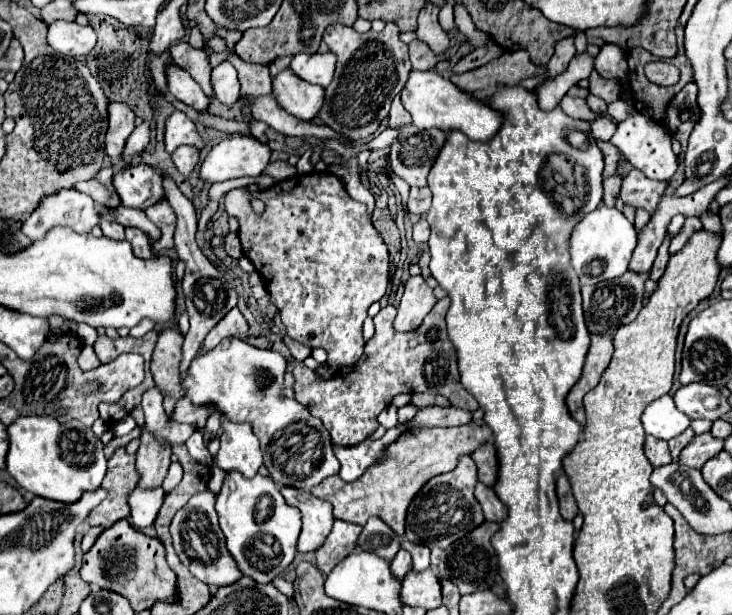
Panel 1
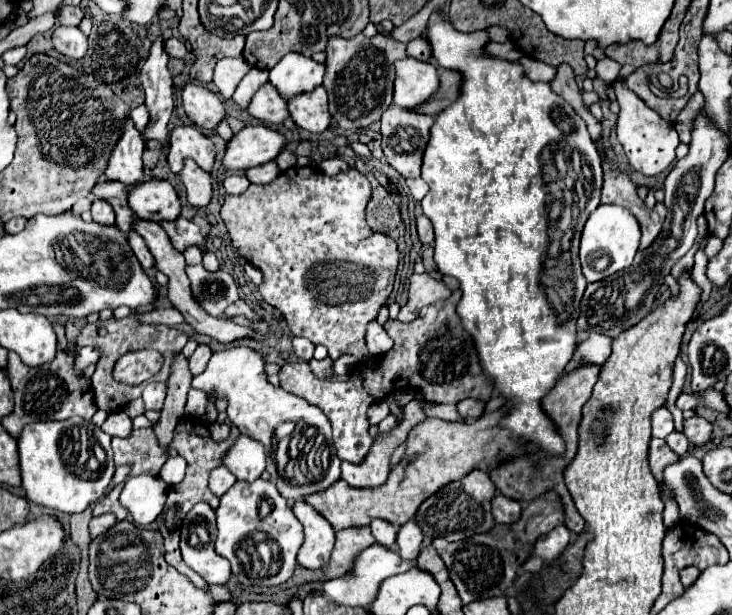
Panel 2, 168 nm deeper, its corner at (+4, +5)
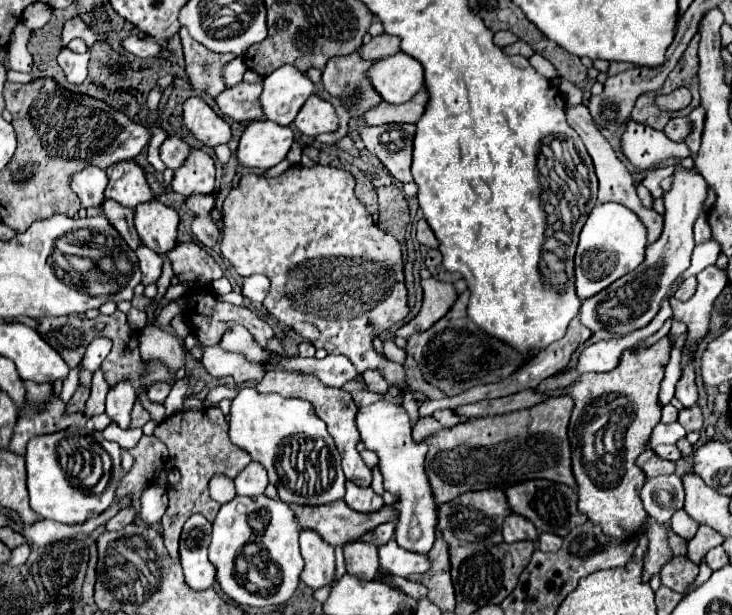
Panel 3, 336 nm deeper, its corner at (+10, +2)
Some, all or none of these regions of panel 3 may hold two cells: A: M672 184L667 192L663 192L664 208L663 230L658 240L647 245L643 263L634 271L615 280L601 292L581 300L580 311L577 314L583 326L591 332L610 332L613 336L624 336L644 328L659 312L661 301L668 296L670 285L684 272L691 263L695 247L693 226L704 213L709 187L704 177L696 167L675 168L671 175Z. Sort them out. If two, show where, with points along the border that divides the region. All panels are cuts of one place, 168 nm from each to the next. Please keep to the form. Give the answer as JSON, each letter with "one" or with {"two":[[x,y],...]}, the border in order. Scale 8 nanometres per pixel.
{"A":"one"}

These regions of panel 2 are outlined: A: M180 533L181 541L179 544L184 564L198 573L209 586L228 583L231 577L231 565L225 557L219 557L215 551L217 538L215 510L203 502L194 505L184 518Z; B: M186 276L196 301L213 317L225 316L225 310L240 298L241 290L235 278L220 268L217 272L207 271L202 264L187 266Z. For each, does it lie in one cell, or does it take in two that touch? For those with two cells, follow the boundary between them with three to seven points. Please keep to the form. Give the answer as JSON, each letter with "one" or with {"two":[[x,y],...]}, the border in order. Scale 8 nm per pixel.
{"A":"one","B":"one"}

